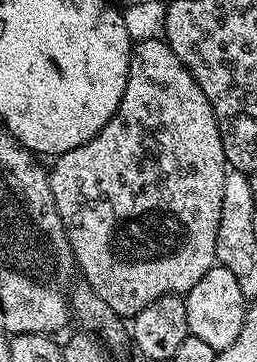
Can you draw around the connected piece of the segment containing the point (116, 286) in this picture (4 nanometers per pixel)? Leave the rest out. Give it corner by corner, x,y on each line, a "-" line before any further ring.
161,37
134,44
123,99
113,118
103,127
103,131
99,131
99,135
95,135
87,143
60,154
52,165
48,170
51,195
55,195
55,207
59,207
59,219
63,219
65,224
65,234
69,236
69,242
73,248
76,268
79,270
80,276
82,273
86,277
82,278
91,283
93,292
97,293
99,299
103,299
103,303
107,303
107,307
111,307
111,311
115,311
118,317
131,319
139,311
143,311
143,307
147,307
147,303
155,303
155,299
168,293
186,295
199,283
199,279
203,278
203,275
217,265
215,239
219,235
223,183
227,172
223,139
219,131
219,123
215,119
215,111
211,107
207,95
203,95
203,91
199,87
199,83
195,83
191,71
187,71
185,64
175,55
175,51
171,51
169,44

